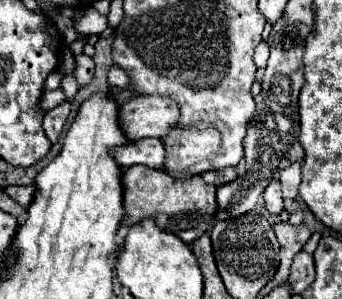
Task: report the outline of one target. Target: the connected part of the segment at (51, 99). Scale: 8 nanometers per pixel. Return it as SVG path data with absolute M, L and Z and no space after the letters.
M46 93L46 95L42 97L42 101L40 101L40 109L42 109L42 111L48 111L48 109L60 105L62 101L64 101L62 93Z

